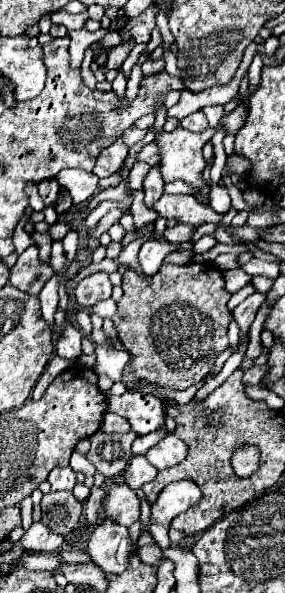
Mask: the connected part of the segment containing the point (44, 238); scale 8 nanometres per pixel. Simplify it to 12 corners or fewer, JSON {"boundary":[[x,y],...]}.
{"boundary":[[32,233],[36,245],[40,247],[42,259],[50,261],[50,235]]}

